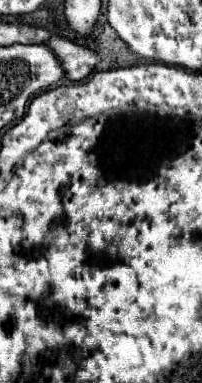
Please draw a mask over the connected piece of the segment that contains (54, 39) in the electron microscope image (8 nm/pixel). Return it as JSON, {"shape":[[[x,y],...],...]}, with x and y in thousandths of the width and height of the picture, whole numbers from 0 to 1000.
{"shape":[[[252,94],[243,104],[223,104],[223,120],[243,120],[292,151],[342,209],[411,209],[500,157],[460,131],[381,120],[302,94]]]}

